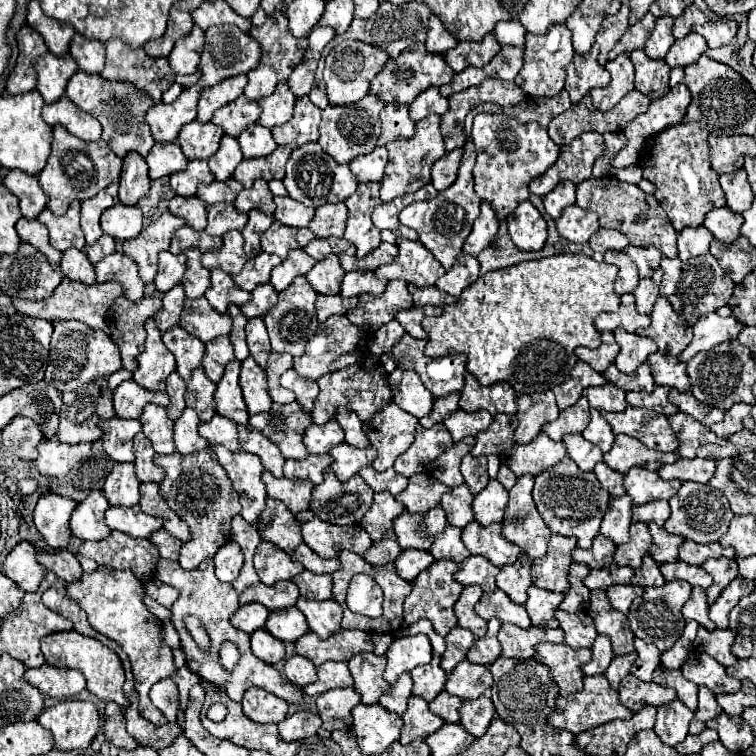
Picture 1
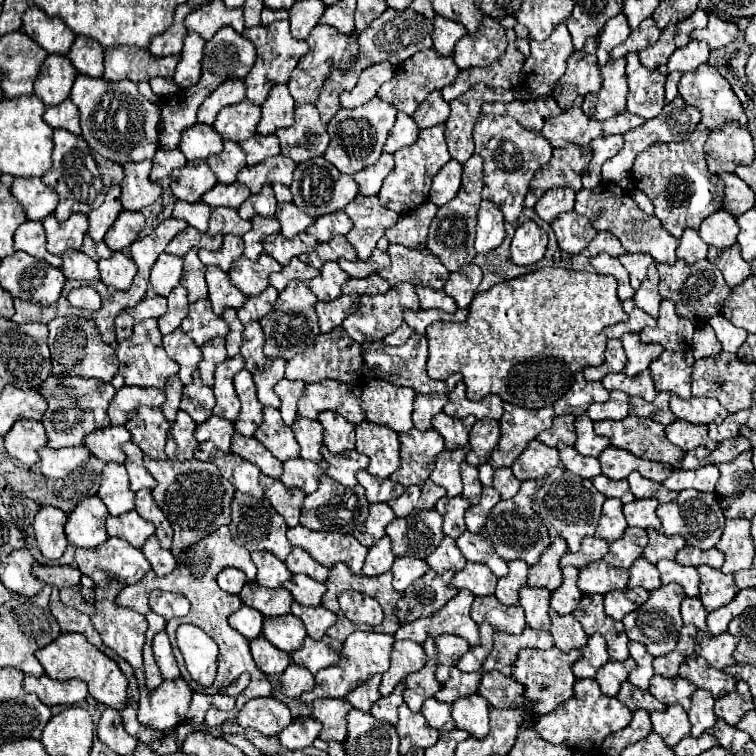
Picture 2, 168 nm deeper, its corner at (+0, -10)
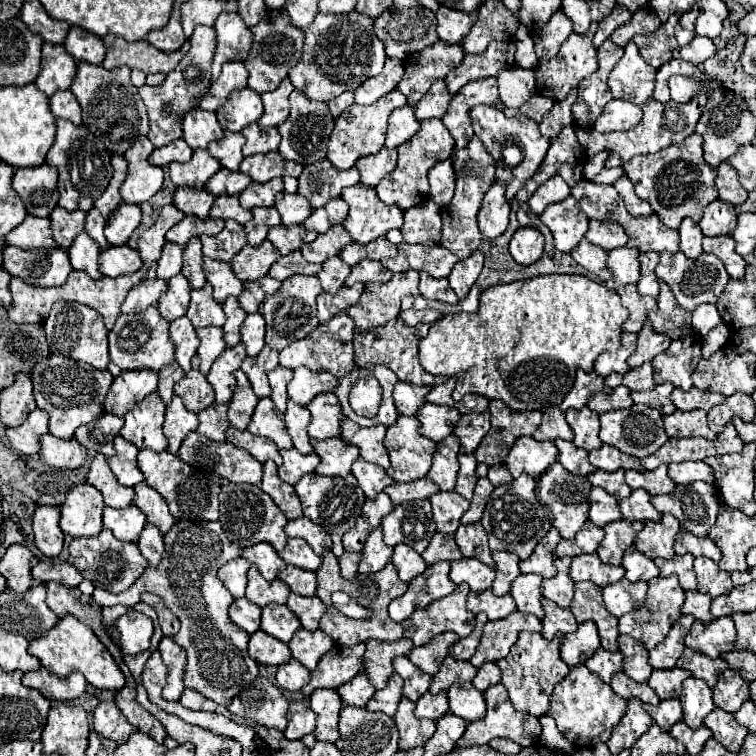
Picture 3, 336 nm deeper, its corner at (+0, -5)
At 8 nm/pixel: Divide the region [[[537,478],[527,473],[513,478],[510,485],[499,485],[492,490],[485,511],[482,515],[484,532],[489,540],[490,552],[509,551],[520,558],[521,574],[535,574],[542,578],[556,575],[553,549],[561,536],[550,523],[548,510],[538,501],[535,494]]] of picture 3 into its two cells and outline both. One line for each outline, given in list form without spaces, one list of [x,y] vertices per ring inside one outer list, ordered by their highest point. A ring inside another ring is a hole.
[[[522,472],[513,478],[510,485],[499,485],[492,490],[482,520],[479,521],[488,537],[490,552],[509,551],[520,560],[528,559],[540,539],[546,538],[553,525],[548,510],[537,499],[536,487],[537,478]]]
[[[551,528],[546,538],[540,539],[530,557],[519,561],[520,573],[540,575],[542,578],[554,577],[557,571],[554,568],[553,549],[560,539],[556,528]]]

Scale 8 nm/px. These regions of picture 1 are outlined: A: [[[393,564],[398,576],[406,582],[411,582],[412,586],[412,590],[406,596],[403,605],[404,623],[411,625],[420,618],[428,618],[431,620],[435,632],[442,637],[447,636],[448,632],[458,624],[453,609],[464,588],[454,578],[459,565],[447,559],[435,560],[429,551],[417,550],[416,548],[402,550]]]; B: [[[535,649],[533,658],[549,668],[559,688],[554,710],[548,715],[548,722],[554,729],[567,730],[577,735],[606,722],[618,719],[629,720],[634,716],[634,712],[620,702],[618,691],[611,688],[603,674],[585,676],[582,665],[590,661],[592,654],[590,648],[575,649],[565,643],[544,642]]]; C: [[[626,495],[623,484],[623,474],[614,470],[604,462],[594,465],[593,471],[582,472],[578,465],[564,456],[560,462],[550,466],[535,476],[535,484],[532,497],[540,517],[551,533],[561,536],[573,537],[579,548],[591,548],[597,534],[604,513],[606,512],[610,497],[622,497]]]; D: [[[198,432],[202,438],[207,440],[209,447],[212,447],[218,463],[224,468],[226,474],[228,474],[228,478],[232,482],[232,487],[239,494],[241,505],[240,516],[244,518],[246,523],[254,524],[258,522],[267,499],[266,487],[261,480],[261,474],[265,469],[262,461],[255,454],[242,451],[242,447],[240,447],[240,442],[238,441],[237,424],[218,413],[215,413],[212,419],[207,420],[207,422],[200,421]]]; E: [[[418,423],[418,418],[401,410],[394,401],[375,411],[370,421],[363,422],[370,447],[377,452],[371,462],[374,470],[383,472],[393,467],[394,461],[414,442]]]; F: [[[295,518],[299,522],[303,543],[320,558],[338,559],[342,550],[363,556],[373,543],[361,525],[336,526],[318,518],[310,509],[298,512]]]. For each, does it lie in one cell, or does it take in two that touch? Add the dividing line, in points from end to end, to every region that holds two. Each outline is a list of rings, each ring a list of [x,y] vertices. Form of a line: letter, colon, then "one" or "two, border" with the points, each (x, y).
A: two, border (435, 560), (422, 571), (411, 583)
B: two, border (584, 674), (582, 676), (582, 687), (578, 691), (568, 695), (559, 695)
C: two, border (593, 471), (592, 473), (597, 481), (611, 496)
D: two, border (212, 447), (215, 444), (219, 444), (235, 452), (241, 451)
E: one
F: one

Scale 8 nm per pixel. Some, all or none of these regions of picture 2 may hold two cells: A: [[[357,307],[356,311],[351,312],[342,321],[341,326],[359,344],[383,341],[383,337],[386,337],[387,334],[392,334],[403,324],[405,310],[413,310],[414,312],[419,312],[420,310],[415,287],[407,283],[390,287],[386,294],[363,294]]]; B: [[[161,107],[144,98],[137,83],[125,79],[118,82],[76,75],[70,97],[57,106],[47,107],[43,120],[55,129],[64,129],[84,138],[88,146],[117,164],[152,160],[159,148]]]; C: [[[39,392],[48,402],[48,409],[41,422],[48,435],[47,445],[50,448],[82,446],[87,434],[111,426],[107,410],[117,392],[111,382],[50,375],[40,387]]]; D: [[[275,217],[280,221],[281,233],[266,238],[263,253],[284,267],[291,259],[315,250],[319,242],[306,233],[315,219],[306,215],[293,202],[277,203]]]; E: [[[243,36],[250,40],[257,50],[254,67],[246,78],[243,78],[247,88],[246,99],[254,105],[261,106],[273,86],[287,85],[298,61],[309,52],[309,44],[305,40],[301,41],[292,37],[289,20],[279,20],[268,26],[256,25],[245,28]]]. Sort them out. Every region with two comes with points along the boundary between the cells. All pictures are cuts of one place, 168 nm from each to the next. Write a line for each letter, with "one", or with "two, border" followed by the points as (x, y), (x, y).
A: one
B: two, border (69, 98), (77, 107), (79, 113), (81, 136)
C: one
D: two, border (281, 232), (285, 237), (289, 238), (302, 231), (305, 232)
E: one

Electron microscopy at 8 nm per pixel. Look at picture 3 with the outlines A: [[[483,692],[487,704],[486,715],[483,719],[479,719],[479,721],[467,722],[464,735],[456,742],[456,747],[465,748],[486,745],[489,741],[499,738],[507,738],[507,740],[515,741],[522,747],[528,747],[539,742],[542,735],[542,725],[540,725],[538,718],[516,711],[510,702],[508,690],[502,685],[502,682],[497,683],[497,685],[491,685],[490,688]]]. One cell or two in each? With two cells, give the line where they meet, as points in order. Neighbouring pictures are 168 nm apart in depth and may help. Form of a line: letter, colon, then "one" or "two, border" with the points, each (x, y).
A: one

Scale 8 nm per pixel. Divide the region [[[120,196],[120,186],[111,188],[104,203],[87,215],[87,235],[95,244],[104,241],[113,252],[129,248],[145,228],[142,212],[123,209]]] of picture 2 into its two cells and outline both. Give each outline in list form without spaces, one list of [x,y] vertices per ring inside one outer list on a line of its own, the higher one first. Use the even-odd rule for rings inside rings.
[[[113,187],[108,191],[104,203],[99,208],[95,208],[88,213],[87,220],[89,226],[87,229],[87,235],[95,242],[95,244],[102,243],[103,238],[116,221],[120,212],[122,212],[123,206],[120,203],[121,187]]]
[[[122,209],[120,215],[107,230],[103,241],[113,252],[129,248],[139,239],[142,229],[145,228],[145,216],[141,211],[129,211]]]

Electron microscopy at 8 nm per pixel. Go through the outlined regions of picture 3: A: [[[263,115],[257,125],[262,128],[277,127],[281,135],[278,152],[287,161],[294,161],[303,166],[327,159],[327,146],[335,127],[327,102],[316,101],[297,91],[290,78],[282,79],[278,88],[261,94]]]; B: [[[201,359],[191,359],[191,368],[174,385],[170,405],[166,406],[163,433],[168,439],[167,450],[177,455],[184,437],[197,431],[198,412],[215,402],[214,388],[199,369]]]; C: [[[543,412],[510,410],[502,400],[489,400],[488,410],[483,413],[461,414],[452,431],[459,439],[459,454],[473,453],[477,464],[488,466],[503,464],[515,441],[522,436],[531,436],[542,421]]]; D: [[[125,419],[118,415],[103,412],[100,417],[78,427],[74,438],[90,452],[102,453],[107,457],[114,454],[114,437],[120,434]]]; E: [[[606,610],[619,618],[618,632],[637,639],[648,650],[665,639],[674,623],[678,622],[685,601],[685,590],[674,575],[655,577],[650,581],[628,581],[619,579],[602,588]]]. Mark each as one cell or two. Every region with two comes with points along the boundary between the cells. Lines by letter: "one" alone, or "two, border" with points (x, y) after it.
A: two, border (294, 87), (288, 96), (288, 114), (276, 126)
B: two, border (174, 394), (184, 405), (196, 414)
C: two, border (487, 411), (489, 412), (490, 426), (472, 452)
D: one
E: two, border (647, 582), (648, 588), (644, 605), (639, 609), (618, 617)

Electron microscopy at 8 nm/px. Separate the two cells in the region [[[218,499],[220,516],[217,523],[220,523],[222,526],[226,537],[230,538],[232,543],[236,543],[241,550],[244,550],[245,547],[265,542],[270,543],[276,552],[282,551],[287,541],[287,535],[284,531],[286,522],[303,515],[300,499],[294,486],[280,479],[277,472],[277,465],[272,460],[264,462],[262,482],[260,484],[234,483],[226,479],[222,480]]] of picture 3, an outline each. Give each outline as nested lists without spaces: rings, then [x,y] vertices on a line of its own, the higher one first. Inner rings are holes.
[[[272,460],[265,461],[263,464],[262,482],[259,487],[272,498],[286,519],[296,519],[303,515],[300,499],[294,486],[280,479],[277,465]]]
[[[224,479],[221,482],[218,499],[220,516],[217,523],[220,523],[226,537],[230,538],[232,543],[236,543],[238,548],[244,550],[245,547],[265,542],[270,543],[276,552],[280,552],[286,546],[287,535],[284,526],[289,520],[281,513],[280,508],[272,501],[272,498],[260,489],[259,484],[234,483]]]

